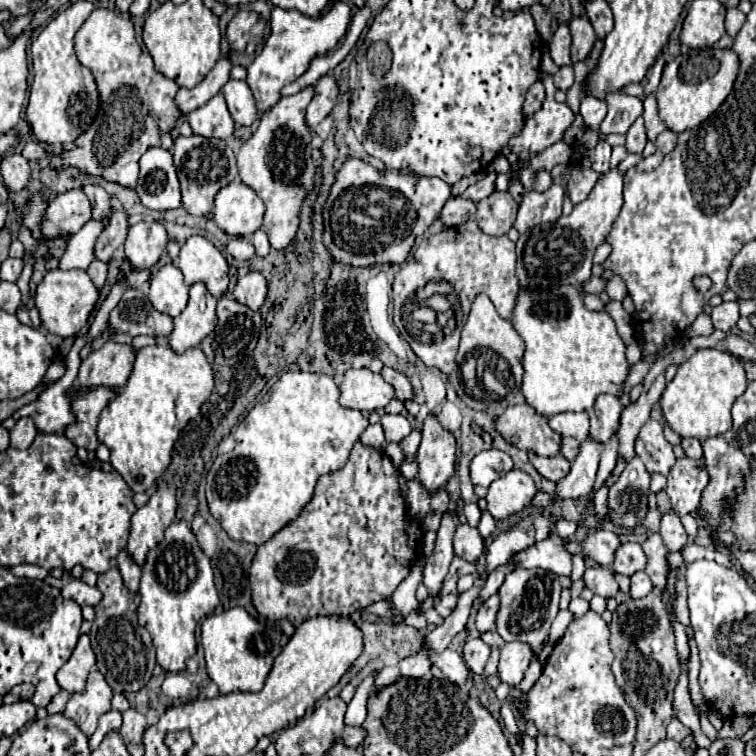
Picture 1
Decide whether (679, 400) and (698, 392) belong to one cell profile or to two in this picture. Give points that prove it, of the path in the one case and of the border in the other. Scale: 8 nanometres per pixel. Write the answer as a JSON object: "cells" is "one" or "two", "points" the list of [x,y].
{"cells":"one","points":[[689,397]]}

